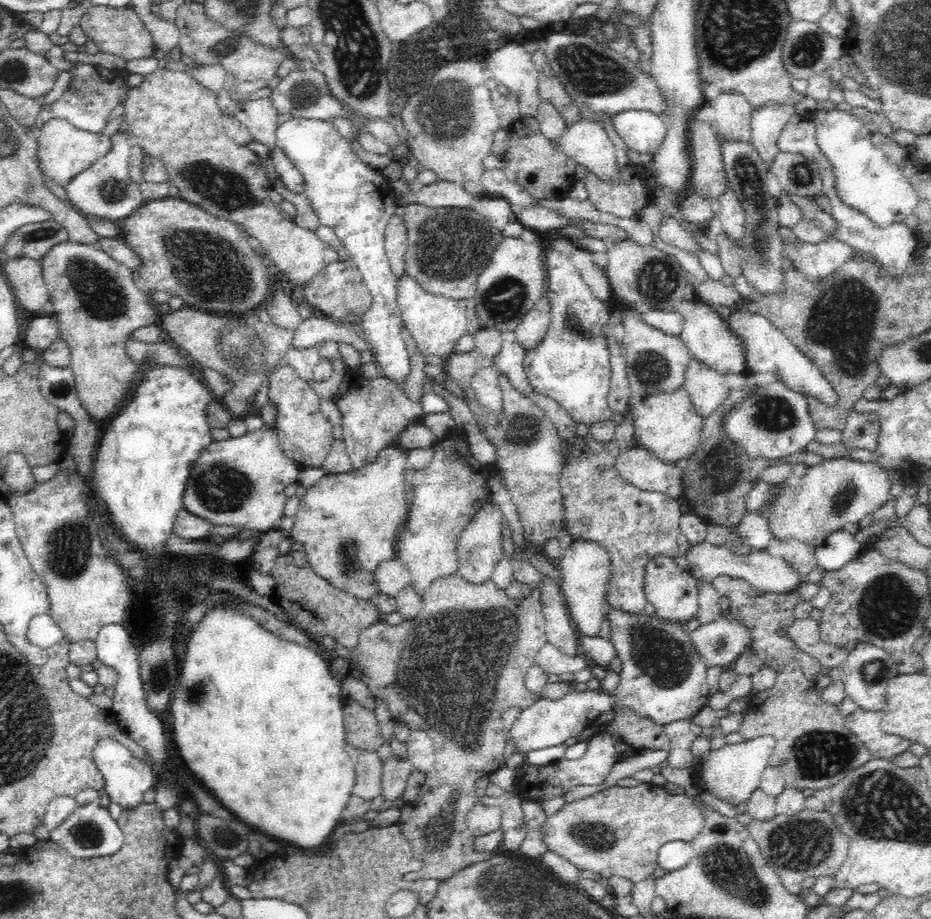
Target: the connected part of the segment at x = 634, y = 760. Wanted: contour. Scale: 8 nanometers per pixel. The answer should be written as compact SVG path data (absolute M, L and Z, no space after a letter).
M644 750L640 754L632 754L632 756L624 756L620 762L616 762L608 774L608 780L602 786L576 786L572 788L572 792L568 792L564 796L564 802L568 804L568 800L584 800L584 796L594 796L598 792L604 792L612 786L616 786L620 780L624 778L632 778L632 774L640 772L640 770L652 770L658 764L668 760L668 752L664 750Z

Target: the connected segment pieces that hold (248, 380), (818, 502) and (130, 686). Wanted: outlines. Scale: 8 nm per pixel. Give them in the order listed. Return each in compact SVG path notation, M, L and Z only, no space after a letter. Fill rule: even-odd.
M182 308L182 310L176 310L176 312L164 314L158 324L160 324L160 332L166 336L168 344L182 350L200 368L214 370L220 376L224 376L226 380L230 380L232 384L236 384L218 402L230 412L232 418L238 418L238 420L244 420L244 416L250 418L250 414L254 410L254 398L262 392L262 388L266 384L270 384L270 376L278 368L282 368L282 360L288 354L288 350L290 350L290 346L294 344L294 338L296 338L296 334L292 330L274 330L272 326L258 324L254 318L246 320L246 318L234 318L234 316L228 316L228 314L206 314L206 312L200 312L200 310L194 310L194 308Z
M840 458L834 462L824 462L824 464L808 468L808 472L806 472L806 476L802 476L802 480L796 480L788 488L784 488L784 492L780 494L780 498L774 502L774 506L770 510L768 528L774 536L774 540L778 540L778 542L798 540L804 546L812 546L816 550L826 544L826 540L832 532L842 532L842 530L846 530L848 524L860 522L870 510L878 508L888 498L890 498L888 470L884 474L882 470L876 468L876 462L858 462L858 460Z
M106 624L96 638L96 650L98 650L98 660L104 666L116 668L120 674L116 684L116 694L114 694L114 708L112 708L116 712L116 718L120 720L118 724L128 732L128 736L132 736L132 740L136 740L138 746L146 750L146 756L158 768L158 774L162 772L168 774L170 756L168 756L168 742L164 738L164 726L160 716L154 714L146 704L146 692L140 678L140 654L132 646L132 640L128 632L122 628L122 624Z

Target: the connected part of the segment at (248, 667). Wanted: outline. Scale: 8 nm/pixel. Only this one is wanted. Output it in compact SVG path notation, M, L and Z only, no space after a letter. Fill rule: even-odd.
M222 604L212 608L194 628L188 628L190 636L186 640L182 660L180 660L180 680L176 684L176 694L170 700L170 712L176 720L174 728L174 742L178 746L178 752L186 760L188 768L214 792L214 798L232 812L238 822L248 822L248 826L258 834L272 834L274 838L288 840L294 846L302 846L302 850L322 846L330 832L334 832L342 822L342 812L348 806L348 800L352 796L354 784L356 784L356 766L352 758L348 756L348 744L346 744L346 720L344 720L344 704L342 704L342 682L336 674L330 672L332 658L320 656L316 650L296 644L290 640L282 640L280 636L272 634L270 630L262 628L256 620L252 620L246 612L240 612L232 604Z

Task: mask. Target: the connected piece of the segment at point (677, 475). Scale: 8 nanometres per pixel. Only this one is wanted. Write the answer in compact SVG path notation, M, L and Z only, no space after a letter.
M640 446L620 454L616 460L616 470L636 488L662 492L672 498L680 498L684 494L682 468L676 462L664 462L658 456L652 456Z

